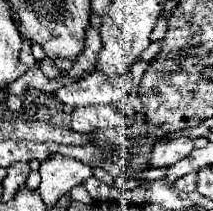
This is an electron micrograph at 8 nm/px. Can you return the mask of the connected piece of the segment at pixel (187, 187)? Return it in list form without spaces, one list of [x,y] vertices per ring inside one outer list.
[[[191,172],[191,174],[181,176],[181,178],[175,182],[175,188],[181,190],[181,192],[193,192],[193,190],[195,190],[195,182],[197,182],[197,174]]]

